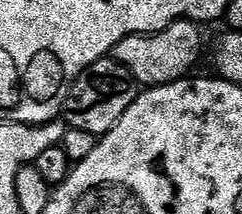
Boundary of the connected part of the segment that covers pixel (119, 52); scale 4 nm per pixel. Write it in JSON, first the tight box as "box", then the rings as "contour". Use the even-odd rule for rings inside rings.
{"box":[112,19,201,87],"contour":[[[182,19],[161,33],[128,37],[113,48],[112,60],[127,67],[127,71],[141,87],[156,87],[184,81],[196,70],[193,68],[201,57],[201,33],[197,29],[200,28],[194,22]]]}

